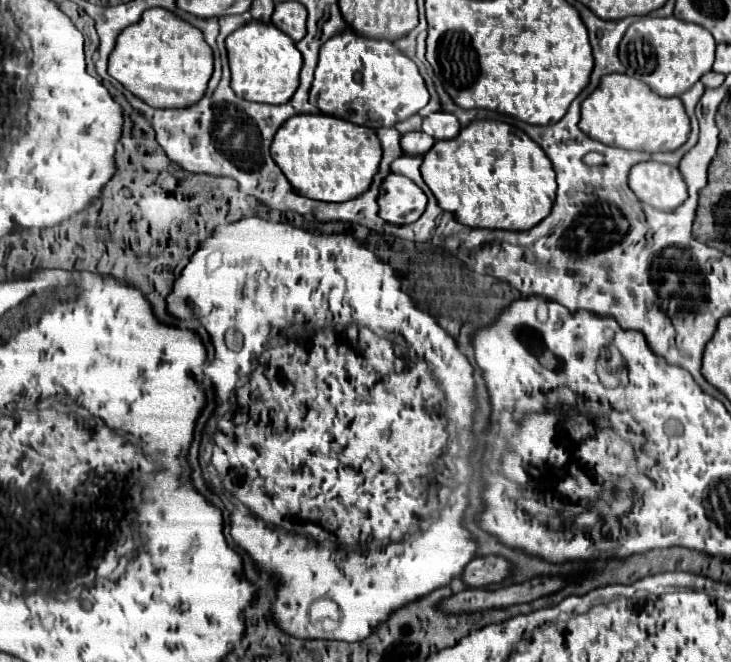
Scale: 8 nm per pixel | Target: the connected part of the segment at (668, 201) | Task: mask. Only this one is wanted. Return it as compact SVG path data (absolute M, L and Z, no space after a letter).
M639 162L629 170L627 182L637 200L657 210L673 210L687 198L681 172L669 164Z

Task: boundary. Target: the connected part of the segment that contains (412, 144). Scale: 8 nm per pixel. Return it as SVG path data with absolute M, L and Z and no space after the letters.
M407 132L401 136L401 148L409 156L423 156L427 150L431 150L433 144L435 140L425 132Z

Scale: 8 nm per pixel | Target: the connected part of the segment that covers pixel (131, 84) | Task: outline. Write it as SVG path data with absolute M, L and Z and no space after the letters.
M149 8L141 22L125 28L117 36L117 46L109 56L109 76L129 92L155 108L185 108L197 102L213 74L213 52L203 32L165 8Z

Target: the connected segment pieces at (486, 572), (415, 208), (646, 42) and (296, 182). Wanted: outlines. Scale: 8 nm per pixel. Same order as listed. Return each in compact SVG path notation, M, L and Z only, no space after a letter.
M485 556L485 558L473 558L465 566L461 580L469 588L483 588L493 582L503 582L505 576L509 576L509 564L499 556Z
M389 174L379 192L379 216L389 224L411 224L425 212L427 196L401 174Z
M643 16L633 22L621 44L619 60L625 64L625 74L645 82L659 96L681 96L689 90L705 72L711 70L715 58L715 40L713 36L693 22L669 18Z
M297 114L277 130L271 156L301 196L323 202L345 202L369 188L381 162L381 144L369 126L345 122L329 114Z

